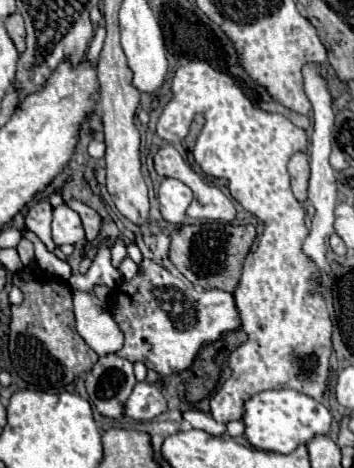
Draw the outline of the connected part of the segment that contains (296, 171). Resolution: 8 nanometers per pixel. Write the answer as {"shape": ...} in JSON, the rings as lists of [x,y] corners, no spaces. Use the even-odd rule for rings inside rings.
{"shape":[[[299,152],[289,160],[289,174],[291,174],[291,188],[299,202],[307,200],[307,182],[309,182],[309,158],[307,154]]]}

